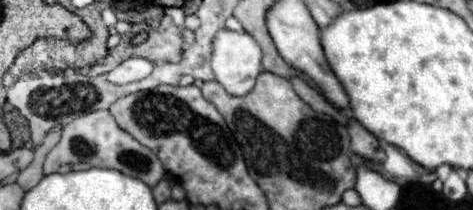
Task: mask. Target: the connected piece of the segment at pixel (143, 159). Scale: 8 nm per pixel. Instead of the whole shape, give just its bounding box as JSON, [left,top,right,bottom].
[44,110,166,188]

